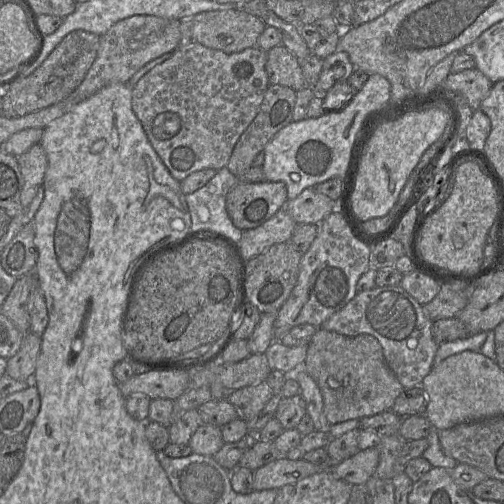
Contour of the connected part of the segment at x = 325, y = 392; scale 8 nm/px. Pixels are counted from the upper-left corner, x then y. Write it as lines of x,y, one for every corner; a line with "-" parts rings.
317,328
309,340
302,368
319,386
324,403
323,411
331,425
390,411
404,390
387,365
380,343
367,334
348,337

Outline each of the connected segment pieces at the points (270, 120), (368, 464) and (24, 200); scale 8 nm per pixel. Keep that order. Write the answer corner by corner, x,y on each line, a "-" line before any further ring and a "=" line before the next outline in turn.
269,85
259,111
247,129
242,133
234,146
227,168
235,176
243,174
261,153
268,142
285,126
293,122
293,110
296,102
296,91
281,85
=
378,447
360,450
353,456
331,467
331,473
351,485
366,484
380,461
=
38,143
17,158
23,178
21,203
27,208
42,186
48,167
47,156
42,145

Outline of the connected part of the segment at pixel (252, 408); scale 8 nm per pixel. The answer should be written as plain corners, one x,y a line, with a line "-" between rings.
264,380
260,383
231,391
227,400
235,406
239,418
250,423
258,416
273,394
273,389

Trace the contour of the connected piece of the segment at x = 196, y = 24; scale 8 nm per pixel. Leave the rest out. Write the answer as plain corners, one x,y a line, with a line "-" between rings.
208,11
192,17
191,39
207,48
232,54
255,47
266,27
261,19
244,11

